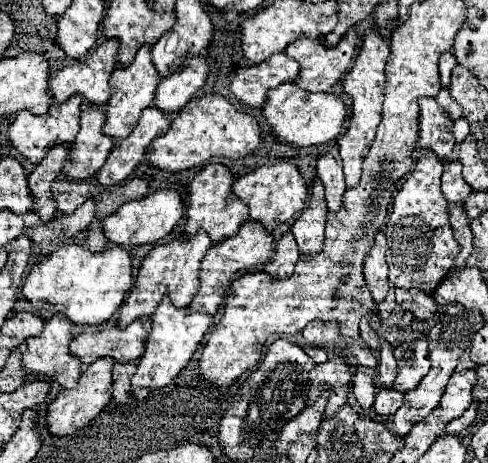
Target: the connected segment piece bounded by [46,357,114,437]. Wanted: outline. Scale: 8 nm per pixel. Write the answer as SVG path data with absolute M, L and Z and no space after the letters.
M106 357L102 361L94 361L94 365L88 365L86 371L80 375L78 387L60 391L60 395L48 407L48 415L46 415L46 425L52 435L56 437L74 435L78 429L86 427L98 415L98 407L104 407L112 397L112 367L114 365L110 365Z

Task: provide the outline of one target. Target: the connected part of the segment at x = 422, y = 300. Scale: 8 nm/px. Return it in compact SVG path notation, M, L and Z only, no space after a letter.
M395 288L395 297L398 305L402 305L402 311L410 311L416 319L428 319L438 309L438 305L434 305L434 297L418 289Z

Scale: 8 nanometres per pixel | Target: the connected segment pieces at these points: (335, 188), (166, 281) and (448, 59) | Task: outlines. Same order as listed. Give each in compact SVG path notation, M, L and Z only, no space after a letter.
M332 147L328 153L324 153L324 155L318 157L316 171L318 171L318 177L322 179L322 183L326 187L328 211L330 213L336 213L340 209L342 195L346 191L344 173L342 173L342 159L340 159L336 147Z
M198 231L192 239L174 239L168 245L154 247L142 261L136 283L128 291L128 297L124 299L118 315L118 327L124 329L128 323L140 319L140 317L152 317L156 307L162 303L164 295L170 297L174 307L188 307L194 293L198 291L198 269L200 261L210 249L210 237L204 231Z
M448 51L448 53L442 53L440 55L440 79L442 79L442 87L448 87L450 85L450 73L452 73L452 69L458 65L456 61L454 61L454 55L452 55L452 51Z

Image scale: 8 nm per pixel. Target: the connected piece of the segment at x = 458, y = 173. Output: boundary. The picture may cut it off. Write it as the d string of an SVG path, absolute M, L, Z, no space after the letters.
M446 161L444 175L442 175L442 193L448 201L464 201L470 195L470 187L462 179L462 163L460 161Z

